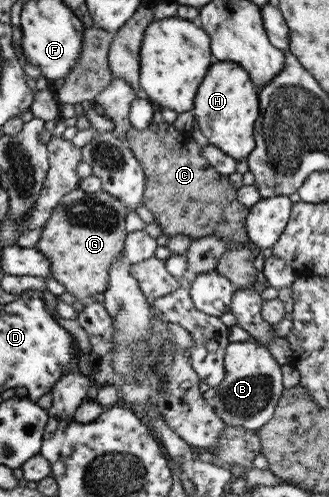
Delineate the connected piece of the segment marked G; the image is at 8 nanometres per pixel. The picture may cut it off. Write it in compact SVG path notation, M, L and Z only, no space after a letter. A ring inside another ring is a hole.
M76 188L72 192L65 194L54 208L52 216L46 221L44 231L40 235L40 240L34 248L38 249L50 261L50 271L52 278L66 288L66 292L73 295L78 302L89 300L94 294L104 294L108 289L108 271L119 256L123 256L123 246L127 230L125 220L127 219L127 208L115 196L106 191L89 193L82 188Z

